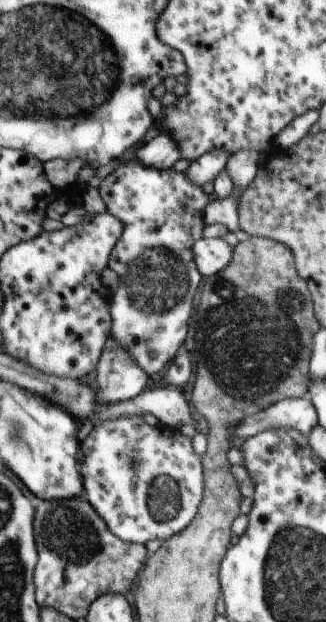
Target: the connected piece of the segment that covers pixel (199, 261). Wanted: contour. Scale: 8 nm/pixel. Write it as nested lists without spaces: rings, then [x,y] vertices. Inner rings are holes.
[[[200,238],[194,242],[193,260],[202,277],[224,269],[232,259],[233,248],[224,238]]]

